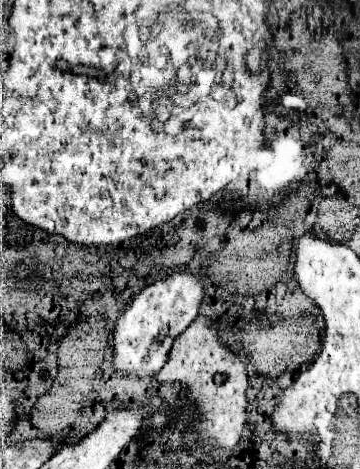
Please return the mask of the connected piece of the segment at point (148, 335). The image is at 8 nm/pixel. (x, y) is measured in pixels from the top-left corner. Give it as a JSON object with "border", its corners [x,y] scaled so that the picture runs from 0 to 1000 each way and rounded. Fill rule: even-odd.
{"border":[[[481,582],[464,595],[431,599],[392,625],[364,633],[364,646],[331,667],[314,697],[314,787],[319,795],[375,808],[436,795],[492,714],[503,714],[542,680],[564,633],[564,608],[531,582]]]}

